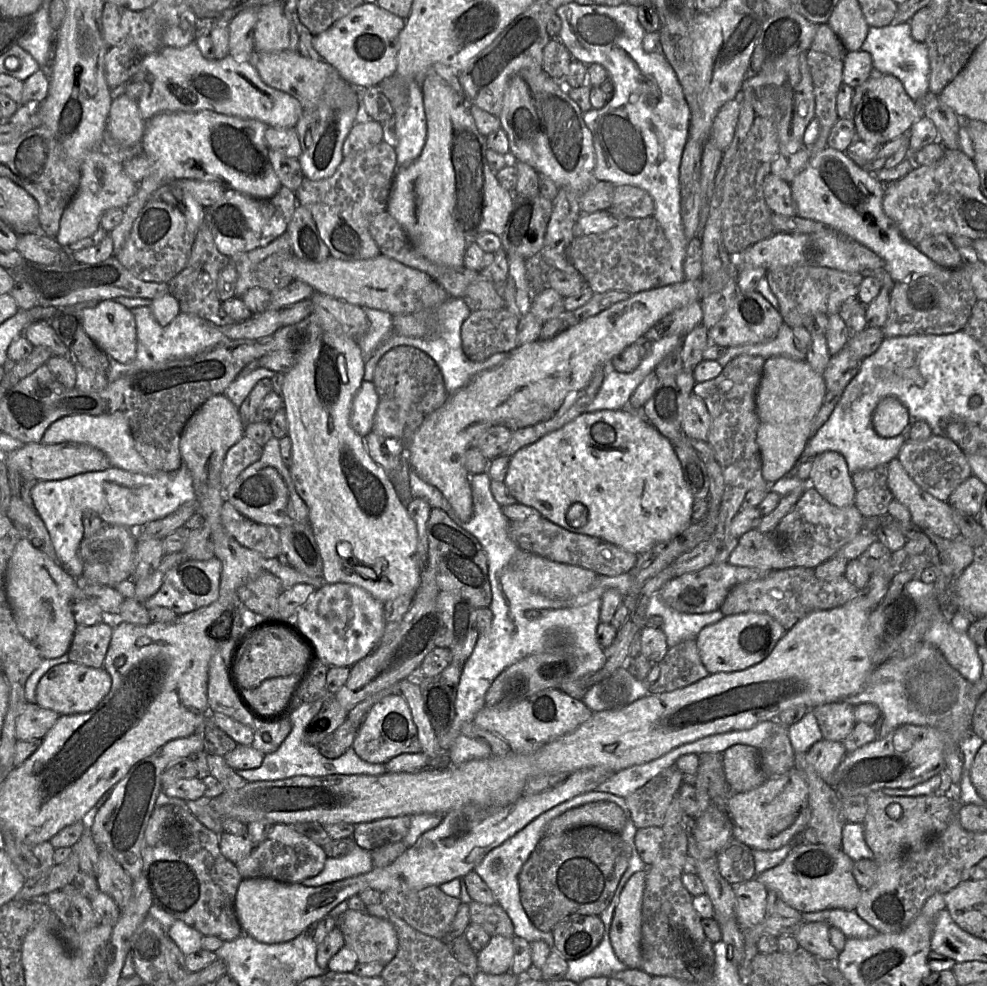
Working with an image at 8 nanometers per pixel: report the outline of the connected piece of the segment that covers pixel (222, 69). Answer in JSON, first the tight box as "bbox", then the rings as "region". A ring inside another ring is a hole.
{"bbox":[131,40,305,128],"region":[[[195,40],[185,47],[165,46],[145,56],[139,62],[131,80],[138,80],[144,85],[144,94],[137,103],[145,120],[164,112],[210,110],[228,116],[259,120],[269,127],[292,128],[305,111],[296,98],[267,85],[250,61],[239,62],[230,55],[222,59],[206,59],[195,44]]]}

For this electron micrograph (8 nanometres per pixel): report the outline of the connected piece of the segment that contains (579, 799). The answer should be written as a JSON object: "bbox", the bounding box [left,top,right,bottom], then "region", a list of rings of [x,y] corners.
{"bbox":[473,791,649,949],"region":[[[590,791],[581,795],[578,795],[571,800],[564,802],[551,810],[545,812],[540,815],[534,821],[532,821],[529,825],[527,825],[523,830],[518,832],[512,838],[507,840],[501,846],[490,851],[482,861],[474,868],[473,871],[478,873],[478,875],[483,879],[483,881],[488,885],[491,891],[494,894],[494,897],[497,900],[497,903],[507,912],[510,917],[513,926],[514,926],[514,938],[523,938],[527,940],[529,943],[534,941],[542,940],[545,941],[551,949],[553,949],[553,933],[552,931],[543,932],[536,928],[534,924],[531,922],[529,917],[527,916],[520,899],[520,887],[517,883],[516,876],[508,876],[507,865],[522,865],[527,856],[530,857],[531,853],[535,850],[537,844],[544,837],[545,828],[550,821],[564,812],[588,804],[592,802],[611,802],[616,804],[624,813],[625,817],[625,826],[623,830],[619,833],[622,840],[630,847],[631,849],[631,858],[628,865],[627,870],[623,874],[617,889],[614,895],[620,895],[625,884],[629,880],[629,878],[636,872],[642,871],[645,868],[649,867],[645,865],[645,863],[640,858],[636,846],[635,846],[635,834],[637,832],[637,827],[635,826],[629,808],[624,798],[620,796],[616,796],[614,794],[605,793],[605,792],[597,792]]]}

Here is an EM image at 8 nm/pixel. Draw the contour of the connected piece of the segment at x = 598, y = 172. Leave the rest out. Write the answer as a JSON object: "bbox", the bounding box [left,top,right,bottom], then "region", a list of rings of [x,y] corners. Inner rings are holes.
{"bbox":[556,1,691,287],"region":[[[575,1],[560,6],[556,10],[557,16],[561,20],[561,30],[557,36],[558,40],[568,49],[571,56],[575,60],[579,60],[589,66],[590,64],[602,65],[609,74],[609,80],[612,81],[614,86],[613,97],[606,103],[602,108],[592,108],[586,112],[583,112],[583,120],[587,127],[590,129],[593,137],[593,145],[596,156],[596,165],[594,168],[594,180],[596,181],[608,181],[616,185],[632,185],[640,187],[647,191],[654,200],[655,210],[653,217],[658,221],[662,227],[667,240],[670,243],[670,259],[668,262],[668,269],[664,275],[660,278],[657,287],[667,286],[675,283],[679,283],[685,279],[684,274],[684,260],[686,257],[688,241],[684,233],[684,227],[681,216],[681,185],[679,180],[679,168],[681,158],[685,144],[689,138],[688,131],[690,126],[691,111],[689,105],[685,99],[683,89],[677,79],[674,69],[668,62],[663,54],[658,39],[657,32],[647,32],[639,23],[638,20],[638,6],[629,4],[620,4],[618,6],[607,6],[607,5],[582,5]]]}

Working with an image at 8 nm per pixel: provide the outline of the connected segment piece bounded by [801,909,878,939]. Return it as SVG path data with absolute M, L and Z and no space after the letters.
M830 909L819 912L802 913L801 919L804 922L823 922L831 928L838 928L844 933L847 939L868 939L878 933L878 931L863 920L855 910Z

